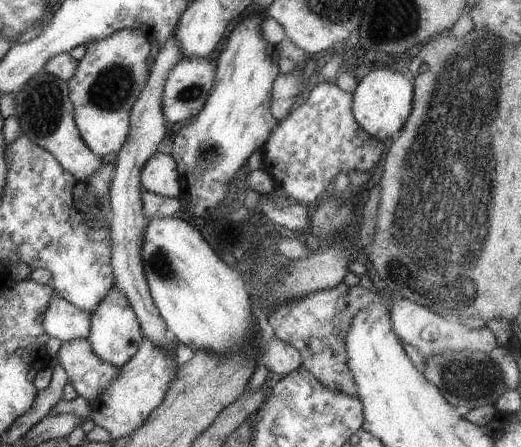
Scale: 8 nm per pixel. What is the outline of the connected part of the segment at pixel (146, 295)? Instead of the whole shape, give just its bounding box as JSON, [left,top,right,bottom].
[109,29,185,352]

